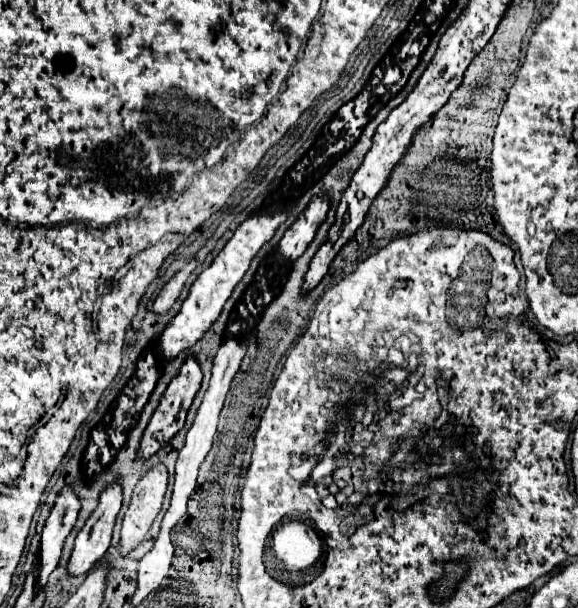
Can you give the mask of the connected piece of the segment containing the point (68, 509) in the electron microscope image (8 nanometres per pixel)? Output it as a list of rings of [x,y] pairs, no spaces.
[[[63,488],[59,492],[59,498],[45,522],[43,536],[41,536],[41,548],[39,548],[39,564],[37,564],[37,580],[35,580],[35,590],[41,592],[47,584],[49,574],[57,568],[63,542],[73,530],[73,524],[77,520],[79,512],[79,500],[73,494],[71,488]]]

